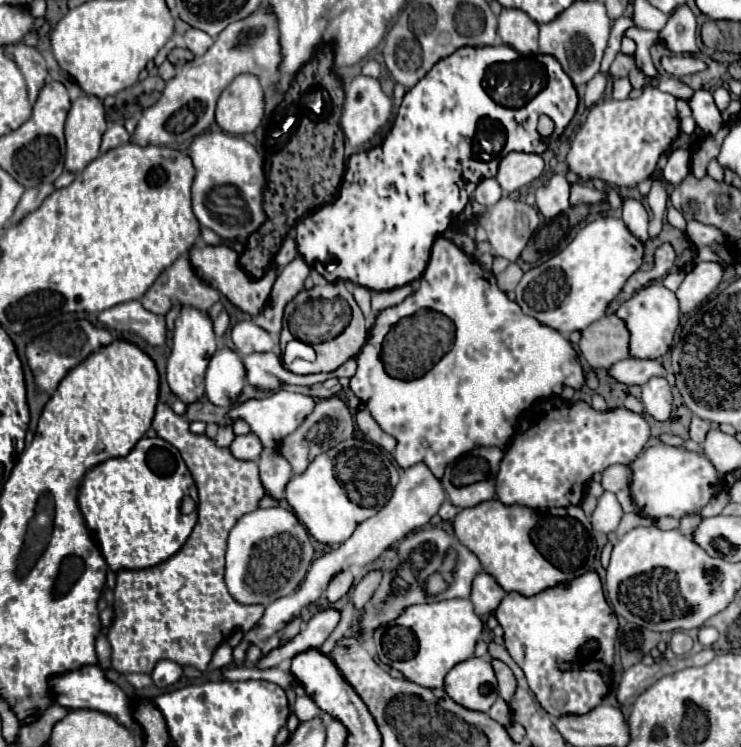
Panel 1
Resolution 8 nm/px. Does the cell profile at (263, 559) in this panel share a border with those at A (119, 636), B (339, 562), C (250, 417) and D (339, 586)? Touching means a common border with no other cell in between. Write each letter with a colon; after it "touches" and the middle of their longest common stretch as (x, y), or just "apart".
A: touches (224, 564)
B: touches (296, 589)
C: apart
D: apart

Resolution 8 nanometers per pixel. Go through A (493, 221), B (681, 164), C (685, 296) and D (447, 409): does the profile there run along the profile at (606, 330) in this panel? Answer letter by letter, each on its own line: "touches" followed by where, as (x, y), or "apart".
A: apart
B: apart
C: apart
D: touches (578, 351)

